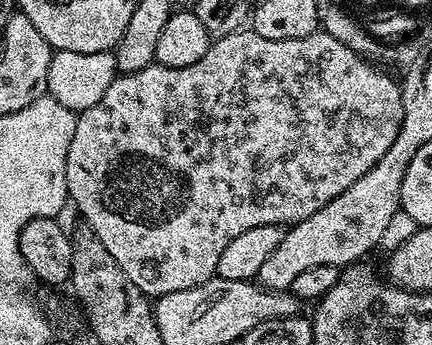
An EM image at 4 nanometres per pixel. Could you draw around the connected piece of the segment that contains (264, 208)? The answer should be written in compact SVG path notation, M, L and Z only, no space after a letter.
M240 30L212 39L209 50L205 50L205 58L193 62L193 66L170 68L154 63L145 66L145 70L140 72L116 75L109 90L105 90L101 97L101 102L78 113L65 162L68 197L87 219L85 224L92 236L105 246L113 261L124 272L128 285L139 288L148 298L158 298L177 290L201 286L215 276L217 258L221 258L225 246L229 246L229 242L233 242L237 234L245 234L245 230L253 230L253 226L290 226L301 222L309 218L309 214L317 214L321 206L333 202L333 198L349 190L349 186L353 186L357 178L361 178L366 172L373 170L377 162L381 162L385 150L393 146L401 130L403 93L396 81L394 84L385 73L378 72L377 69L379 68L374 63L347 48L326 30L314 32L305 38L288 40L266 40L256 32Z

